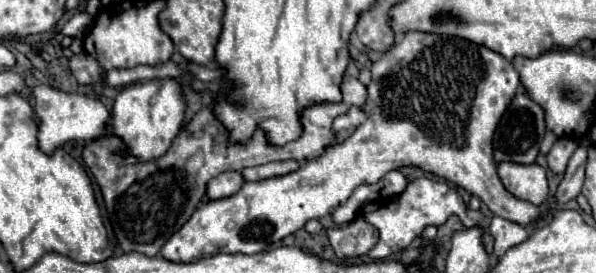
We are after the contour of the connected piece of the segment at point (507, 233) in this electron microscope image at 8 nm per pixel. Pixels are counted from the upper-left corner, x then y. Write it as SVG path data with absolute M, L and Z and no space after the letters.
M494 217L488 231L494 237L494 255L496 257L502 257L510 247L520 245L522 241L528 239L528 229L526 227L522 227L518 223L512 223L508 219L502 219L502 217Z

